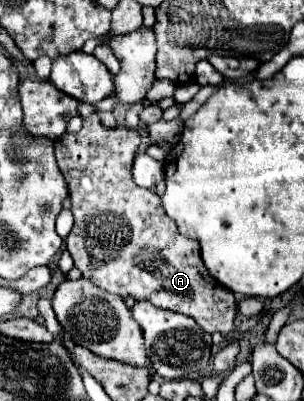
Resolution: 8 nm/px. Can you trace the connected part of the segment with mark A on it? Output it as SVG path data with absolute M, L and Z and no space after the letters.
M94 113L82 119L78 133L64 131L56 141L56 161L68 183L74 227L66 247L82 277L116 295L148 299L154 305L192 317L204 331L228 335L238 313L234 293L216 287L200 259L200 245L180 235L162 213L160 197L134 185L130 165L140 145L140 133L126 127L108 129Z

